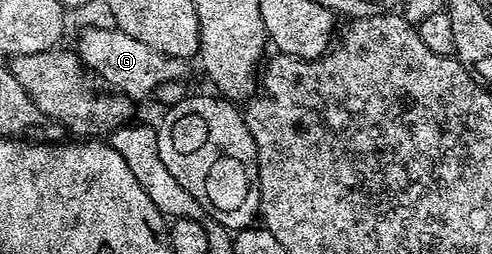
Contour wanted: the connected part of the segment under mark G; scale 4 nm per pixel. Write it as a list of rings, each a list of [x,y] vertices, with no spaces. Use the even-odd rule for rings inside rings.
[[[84,29],[81,32],[80,42],[74,45],[75,52],[79,53],[81,61],[89,70],[92,69],[105,81],[105,86],[119,91],[126,97],[139,99],[147,95],[155,94],[156,88],[167,81],[179,81],[185,75],[185,58],[162,55],[154,51],[154,47],[146,47],[138,39],[130,39],[120,29]]]

